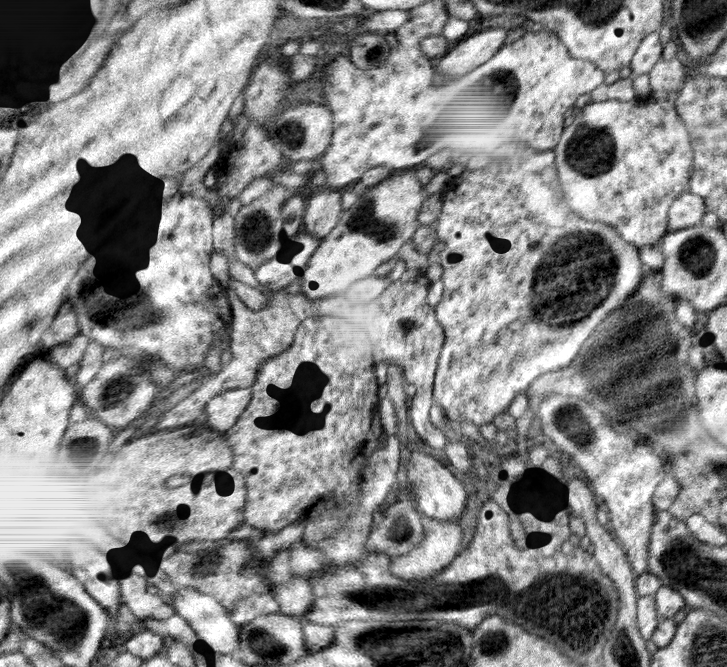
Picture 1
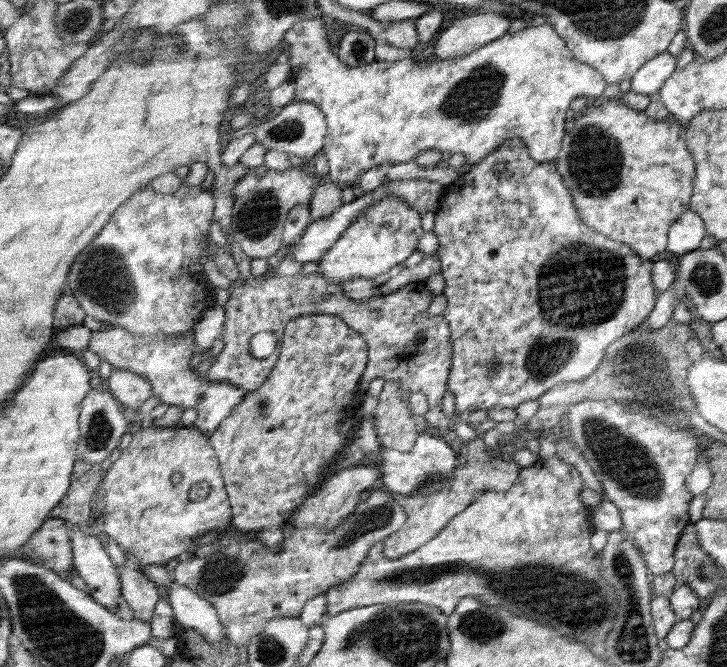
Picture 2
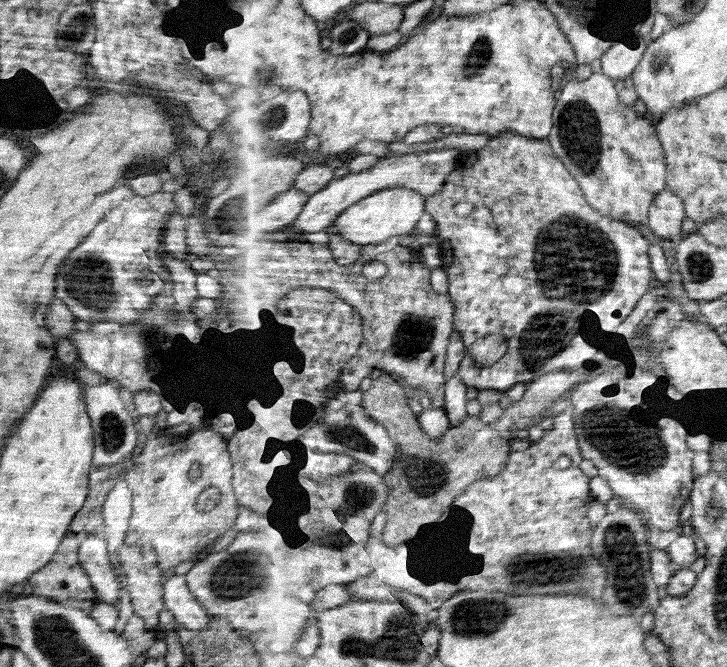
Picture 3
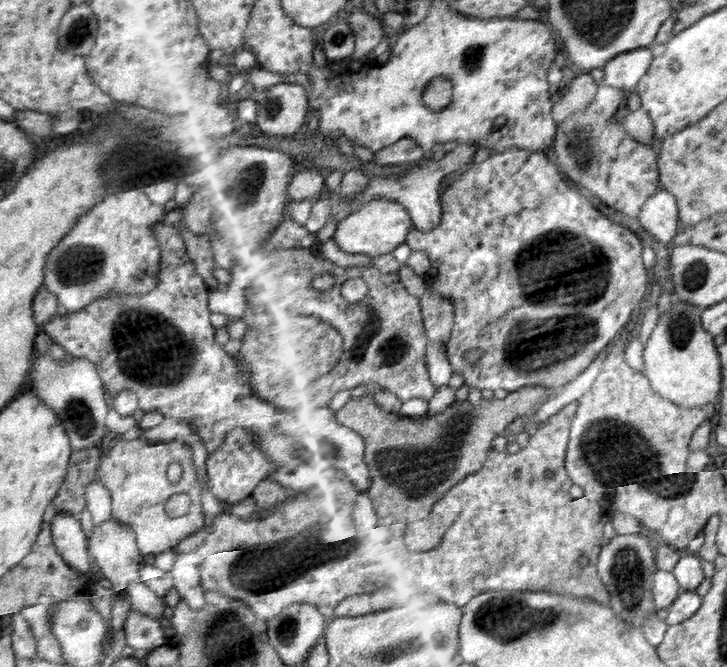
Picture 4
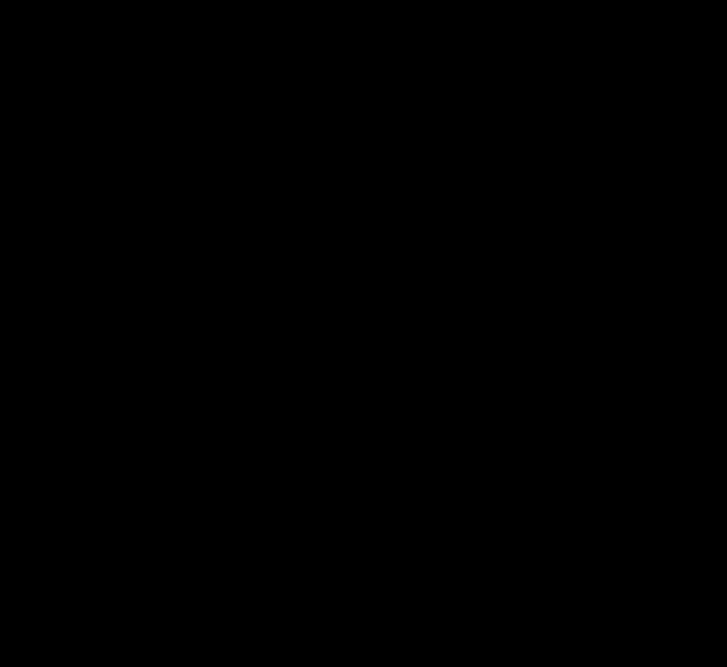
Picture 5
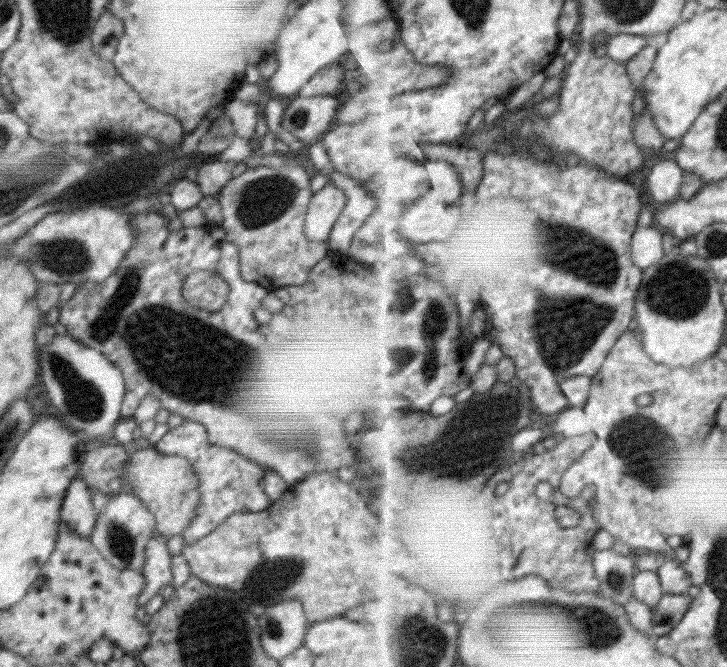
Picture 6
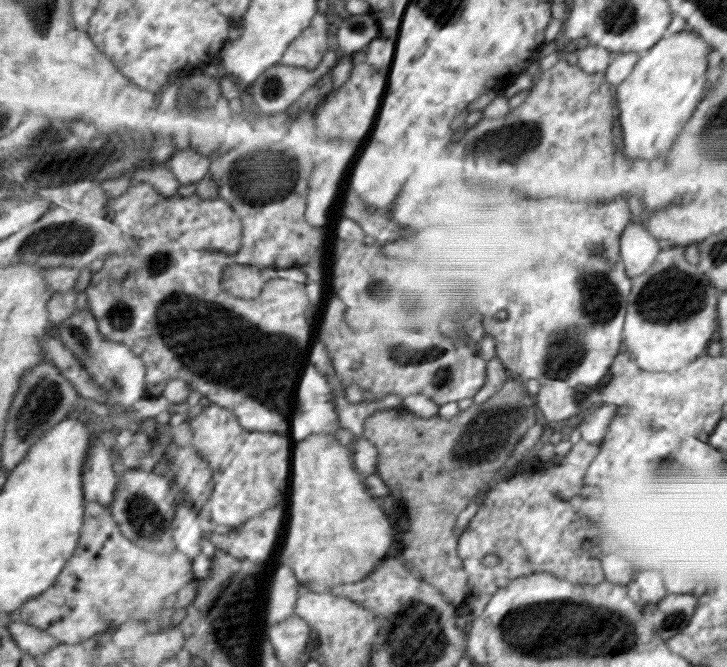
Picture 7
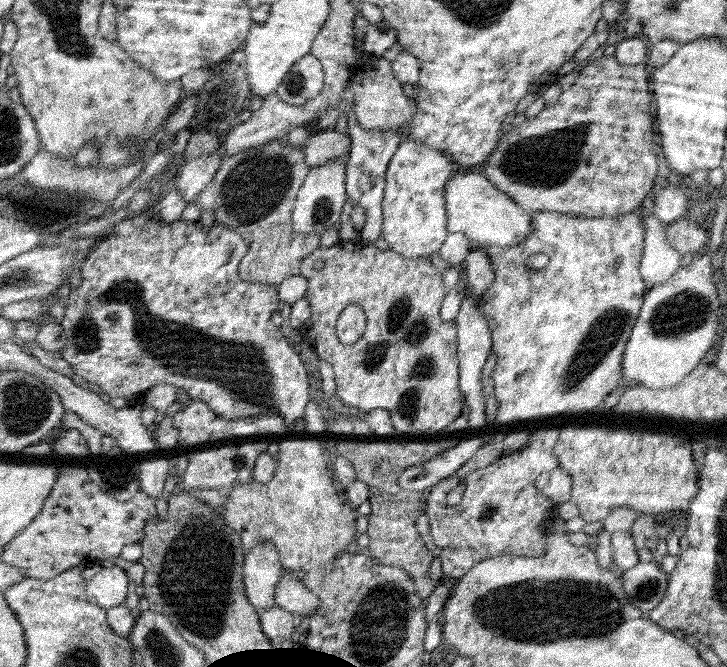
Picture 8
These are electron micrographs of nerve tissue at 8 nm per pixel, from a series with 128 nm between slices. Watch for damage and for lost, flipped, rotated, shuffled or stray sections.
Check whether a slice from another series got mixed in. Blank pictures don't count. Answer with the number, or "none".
none

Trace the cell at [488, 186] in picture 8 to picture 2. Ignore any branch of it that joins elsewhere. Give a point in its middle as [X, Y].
[389, 232]

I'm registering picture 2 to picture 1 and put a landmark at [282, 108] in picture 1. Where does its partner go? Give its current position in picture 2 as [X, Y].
[280, 115]

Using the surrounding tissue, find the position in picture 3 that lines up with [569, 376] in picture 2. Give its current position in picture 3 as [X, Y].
[561, 360]

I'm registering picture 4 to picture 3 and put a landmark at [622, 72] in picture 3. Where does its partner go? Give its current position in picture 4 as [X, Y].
[630, 85]

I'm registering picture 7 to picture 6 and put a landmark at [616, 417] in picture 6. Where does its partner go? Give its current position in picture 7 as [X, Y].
[641, 444]

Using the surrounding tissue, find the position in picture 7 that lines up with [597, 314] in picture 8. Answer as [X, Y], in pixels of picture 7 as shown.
[585, 292]

